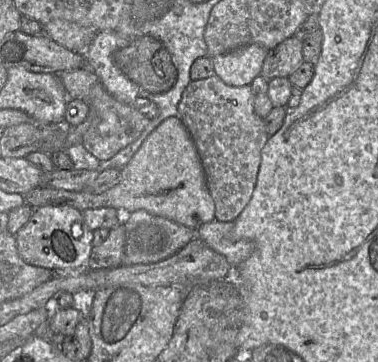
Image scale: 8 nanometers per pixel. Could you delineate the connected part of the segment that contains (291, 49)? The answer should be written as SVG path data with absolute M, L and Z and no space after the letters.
M291 36L268 50L260 75L268 81L277 77L288 78L304 61L302 44L303 41L299 38Z

